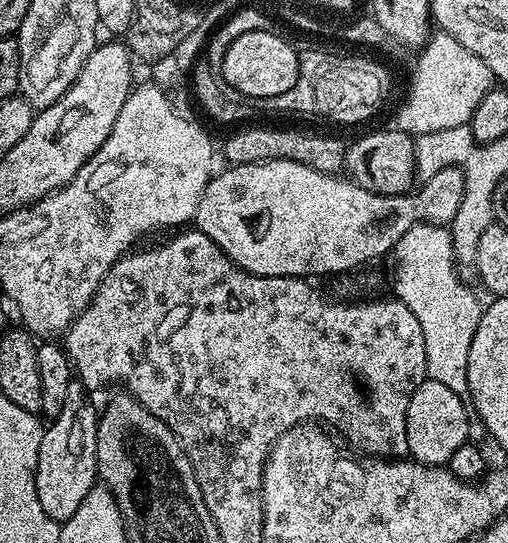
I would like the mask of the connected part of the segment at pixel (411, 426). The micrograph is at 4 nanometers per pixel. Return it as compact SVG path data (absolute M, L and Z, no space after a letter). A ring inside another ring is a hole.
M425 379L412 394L408 402L408 446L409 455L418 463L427 466L449 465L452 454L467 443L470 432L470 416L467 405L462 405L463 397L459 393L448 390L441 382ZM466 408L467 412L466 413Z

